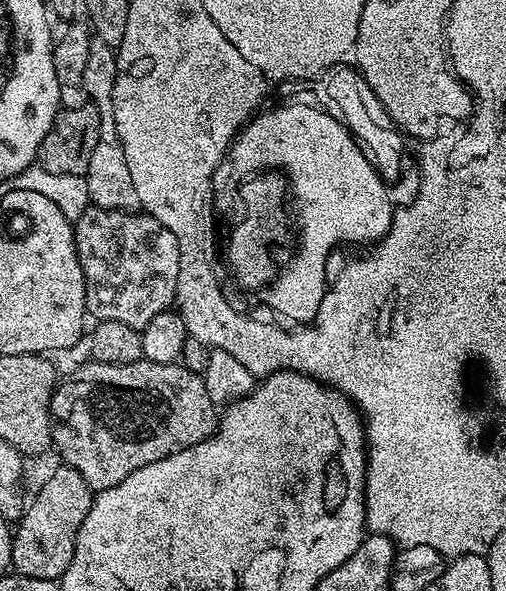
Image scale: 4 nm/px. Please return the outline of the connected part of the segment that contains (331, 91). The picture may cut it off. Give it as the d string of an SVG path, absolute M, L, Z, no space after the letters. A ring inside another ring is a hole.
M338 65L330 73L329 79L325 81L327 84L326 98L328 98L328 106L330 106L331 112L337 121L353 135L355 141L371 159L377 173L385 179L386 183L393 184L393 181L401 174L401 153L405 150L406 139L400 129L390 128L384 121L381 123L369 111L370 99L365 91L364 77L352 65L349 65L350 67L344 65ZM388 128L391 130L388 130Z

